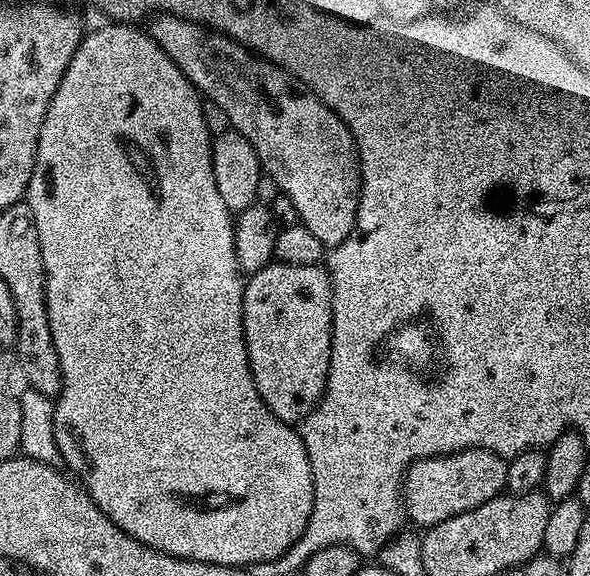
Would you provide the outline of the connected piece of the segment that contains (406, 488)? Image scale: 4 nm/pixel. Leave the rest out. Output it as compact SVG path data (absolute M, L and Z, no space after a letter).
M466 447L464 451L455 451L451 455L437 455L433 459L417 459L407 468L403 477L403 506L408 520L420 523L423 529L437 525L441 521L449 521L449 517L457 517L469 509L477 509L477 505L485 505L485 501L500 494L507 485L508 460L496 451L486 451L483 447Z

